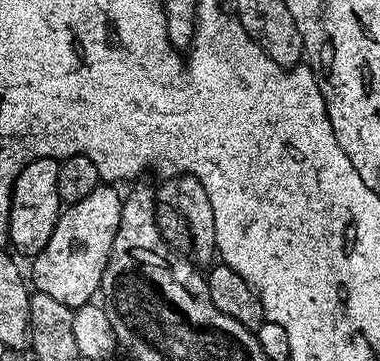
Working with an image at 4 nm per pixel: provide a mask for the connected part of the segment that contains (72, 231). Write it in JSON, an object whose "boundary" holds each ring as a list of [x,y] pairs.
{"boundary":[[[100,184],[96,192],[92,192],[85,200],[66,206],[59,214],[52,240],[48,240],[44,249],[32,258],[32,286],[37,293],[52,296],[52,300],[60,300],[60,304],[77,308],[91,301],[101,291],[104,268],[112,252],[116,228],[120,224],[123,195],[114,190],[117,189],[113,185]]]}

